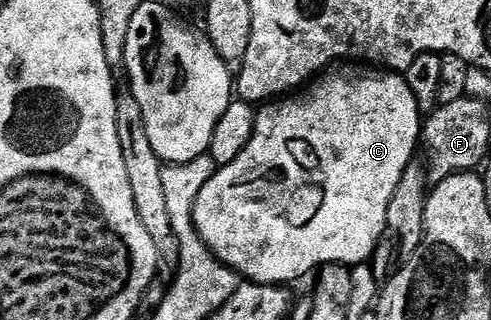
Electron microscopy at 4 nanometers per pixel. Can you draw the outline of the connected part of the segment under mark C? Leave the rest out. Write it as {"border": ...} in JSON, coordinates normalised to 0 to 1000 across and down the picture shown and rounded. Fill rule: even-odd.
{"border":[[[705,197],[695,209],[674,213],[658,225],[637,259],[625,263],[613,284],[580,309],[536,325],[523,344],[517,369],[517,422],[501,469],[473,509],[450,519],[430,566],[418,572],[413,594],[397,622],[395,706],[430,788],[466,828],[479,853],[530,891],[582,897],[593,888],[589,878],[607,878],[613,866],[627,863],[637,841],[648,847],[668,828],[723,834],[752,819],[768,784],[770,766],[780,756],[792,628],[825,528],[845,500],[843,463],[847,469],[853,463],[862,388],[864,366],[851,350],[847,297],[839,297],[839,272],[831,272],[827,244],[817,225],[780,222],[770,209],[739,209],[729,197]]]}

